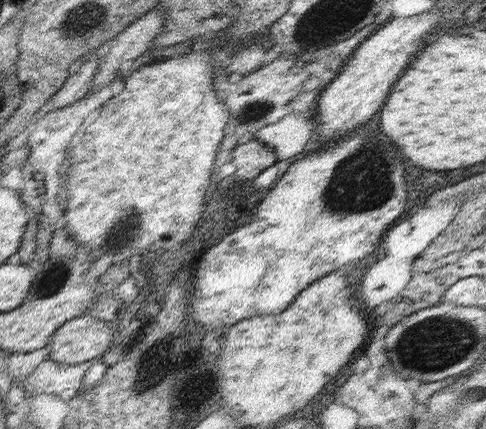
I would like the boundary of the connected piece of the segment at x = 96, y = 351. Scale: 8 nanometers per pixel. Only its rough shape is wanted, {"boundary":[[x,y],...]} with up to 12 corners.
{"boundary":[[80,315],[51,335],[48,359],[76,365],[102,357],[113,321]]}

